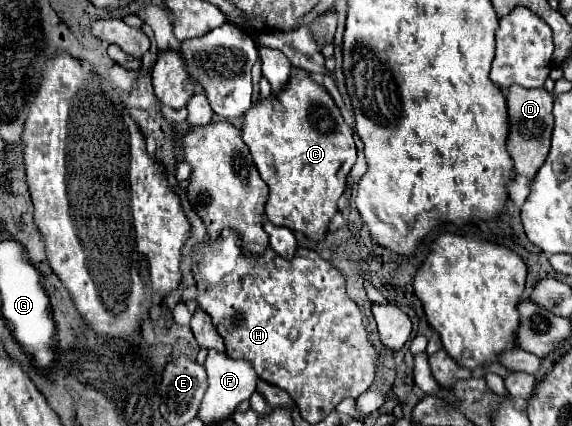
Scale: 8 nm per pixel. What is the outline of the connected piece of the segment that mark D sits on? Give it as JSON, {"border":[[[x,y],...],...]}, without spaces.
{"border":[[[511,85],[505,89],[507,109],[509,109],[509,139],[507,139],[507,151],[515,165],[515,175],[527,175],[529,181],[533,181],[537,169],[545,163],[545,157],[549,153],[551,143],[551,131],[553,131],[553,95],[545,89],[525,89],[521,85]]]}

